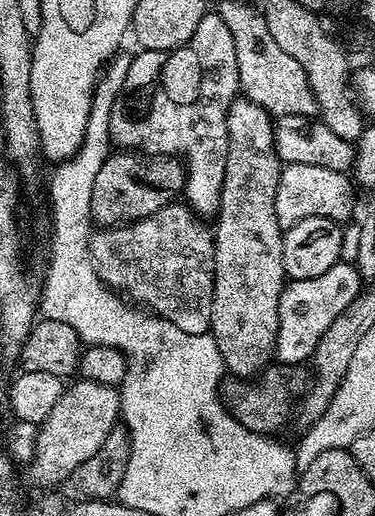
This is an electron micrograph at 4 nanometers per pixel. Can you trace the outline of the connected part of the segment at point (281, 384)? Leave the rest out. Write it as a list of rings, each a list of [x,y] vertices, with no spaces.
[[[273,363],[256,380],[226,380],[221,387],[221,396],[226,409],[233,412],[233,417],[239,419],[239,423],[243,423],[243,427],[247,427],[252,433],[273,435],[276,434],[276,429],[284,427],[288,417],[290,420],[295,409],[295,402],[304,394],[306,388],[307,369],[304,364]]]

